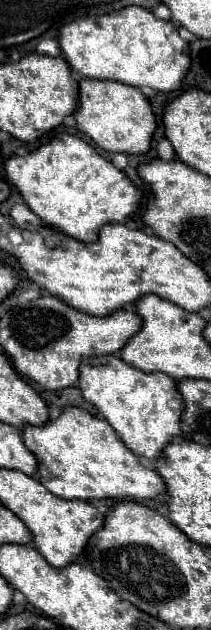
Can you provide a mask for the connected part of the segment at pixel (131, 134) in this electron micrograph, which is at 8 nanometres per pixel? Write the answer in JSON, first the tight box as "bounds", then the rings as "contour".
{"bounds":[75,78,157,154],"contour":[[[83,78],[79,82],[79,110],[75,112],[77,128],[87,134],[99,148],[123,154],[147,154],[151,138],[157,130],[155,114],[149,98],[139,88],[123,86],[119,82]]]}

